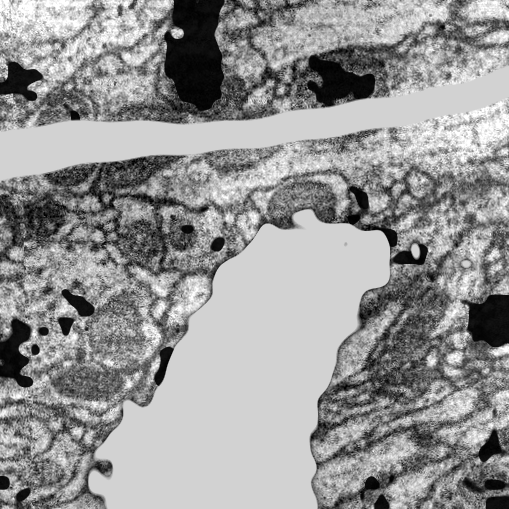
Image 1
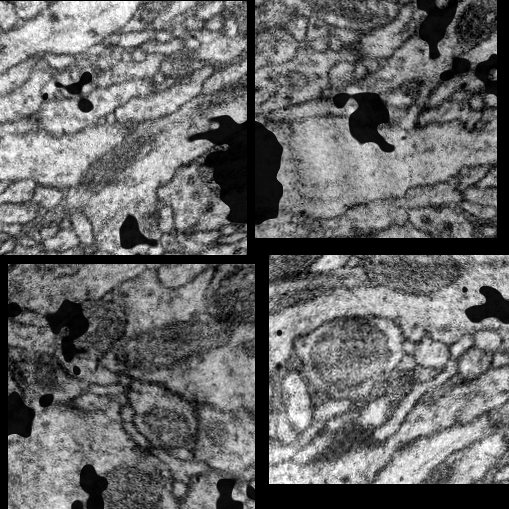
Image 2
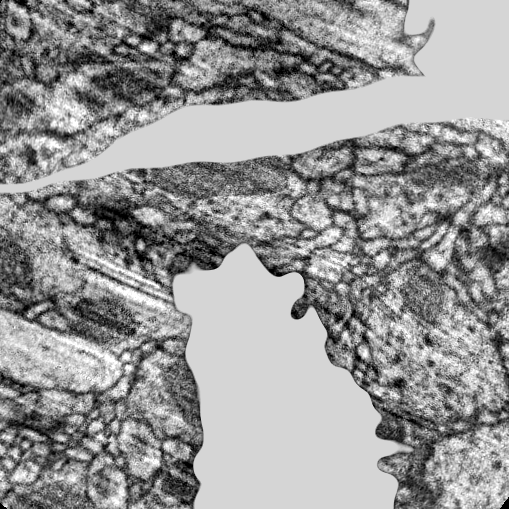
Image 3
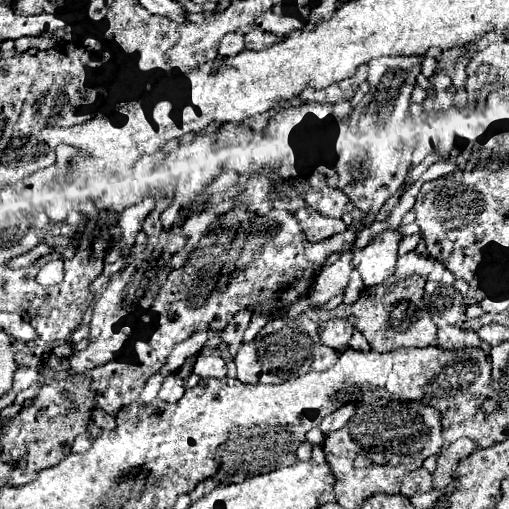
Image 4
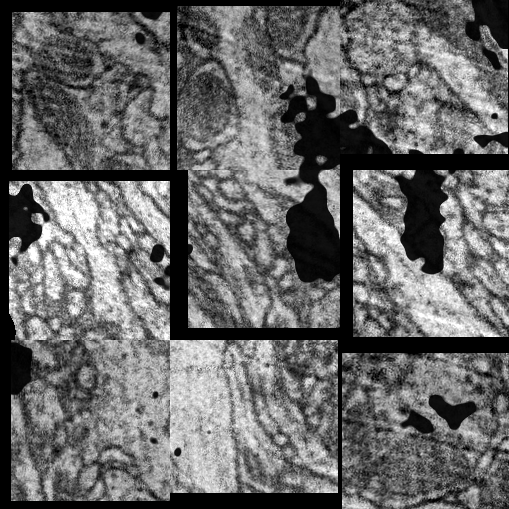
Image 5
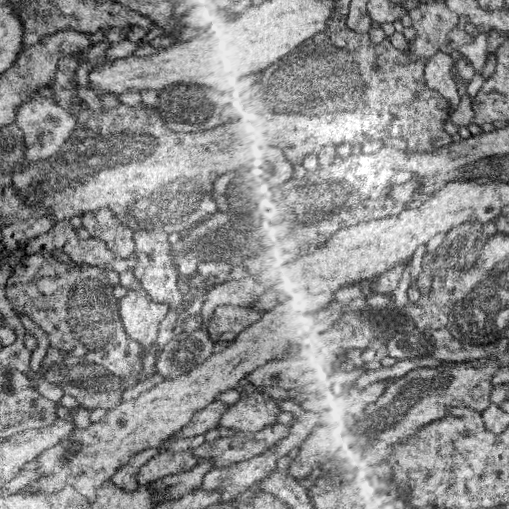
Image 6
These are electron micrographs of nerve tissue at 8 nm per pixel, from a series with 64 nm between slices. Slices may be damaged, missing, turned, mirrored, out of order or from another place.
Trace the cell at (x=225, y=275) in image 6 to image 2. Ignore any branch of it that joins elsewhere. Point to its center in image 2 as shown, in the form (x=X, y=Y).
(x=299, y=407)

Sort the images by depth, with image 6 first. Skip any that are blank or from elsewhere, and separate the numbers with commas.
6, 5, 2, 1, 4, 3

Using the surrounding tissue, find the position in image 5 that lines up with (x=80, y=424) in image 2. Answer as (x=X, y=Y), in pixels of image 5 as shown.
(x=483, y=405)

